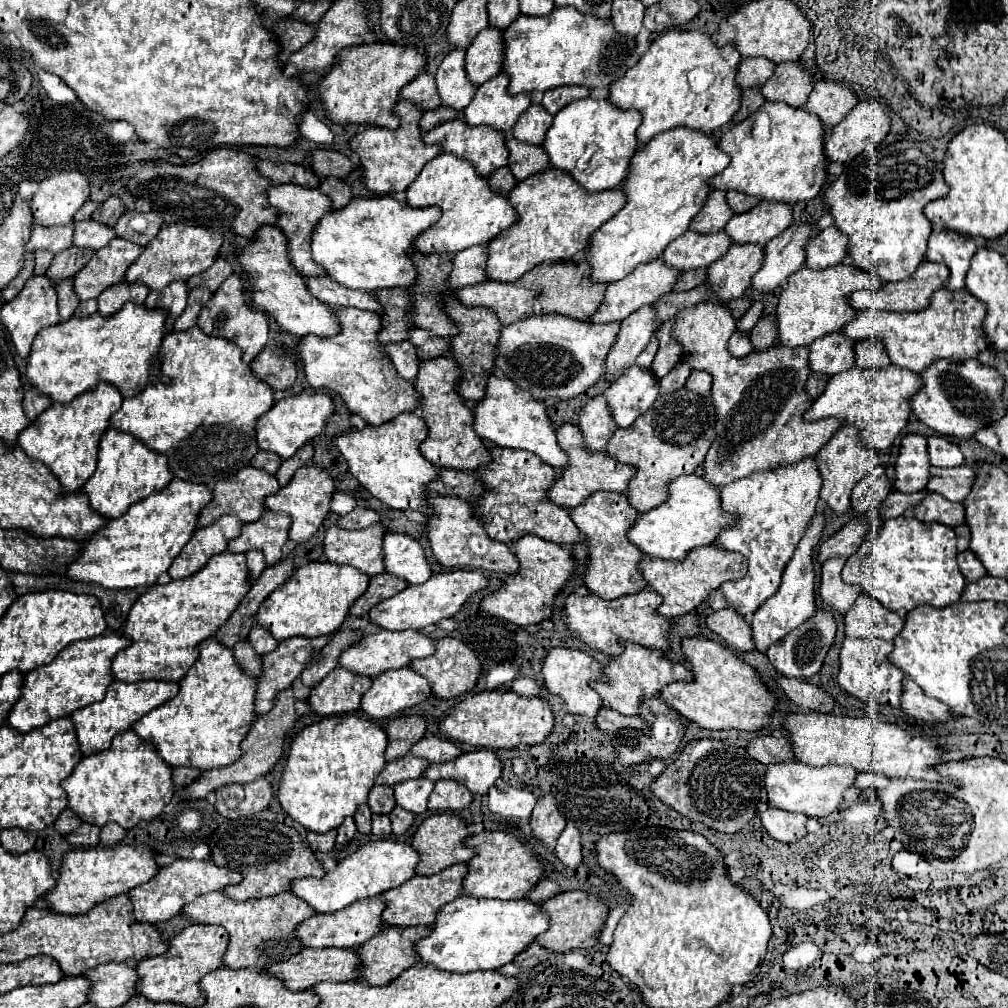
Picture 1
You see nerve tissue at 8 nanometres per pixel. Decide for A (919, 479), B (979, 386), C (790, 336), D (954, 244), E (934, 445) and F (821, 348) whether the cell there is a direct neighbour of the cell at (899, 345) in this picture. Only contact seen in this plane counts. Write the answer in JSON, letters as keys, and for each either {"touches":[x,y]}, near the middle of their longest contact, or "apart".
{"A":"apart","B":{"touches":[946,358]},"C":{"touches":[847,321]},"D":{"touches":[952,291]},"E":"apart","F":{"touches":[846,336]}}

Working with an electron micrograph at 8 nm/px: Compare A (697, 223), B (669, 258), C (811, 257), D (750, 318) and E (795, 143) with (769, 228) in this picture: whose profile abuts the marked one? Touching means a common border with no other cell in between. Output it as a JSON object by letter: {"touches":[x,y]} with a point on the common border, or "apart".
{"A":{"touches":[727,221]},"B":{"touches":[727,236]},"C":"apart","D":"apart","E":{"touches":[777,201]}}

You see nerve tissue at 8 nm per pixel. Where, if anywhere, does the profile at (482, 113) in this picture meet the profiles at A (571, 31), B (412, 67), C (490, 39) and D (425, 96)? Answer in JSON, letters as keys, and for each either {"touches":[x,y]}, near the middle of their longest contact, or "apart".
{"A":{"touches":[507,91]},"B":"apart","C":{"touches":[489,79]},"D":"apart"}

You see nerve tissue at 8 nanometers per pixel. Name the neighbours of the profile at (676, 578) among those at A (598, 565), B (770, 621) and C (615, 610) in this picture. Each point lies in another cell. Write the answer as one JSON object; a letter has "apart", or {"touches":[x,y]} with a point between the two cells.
{"A":{"touches":[640,572]},"B":"apart","C":{"touches":[660,604]}}

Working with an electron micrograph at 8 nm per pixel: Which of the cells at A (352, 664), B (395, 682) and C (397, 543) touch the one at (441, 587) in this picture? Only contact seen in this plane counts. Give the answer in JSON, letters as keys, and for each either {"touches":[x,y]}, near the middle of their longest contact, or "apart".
{"A":{"touches":[400,630]},"B":"apart","C":{"touches":[422,582]}}

